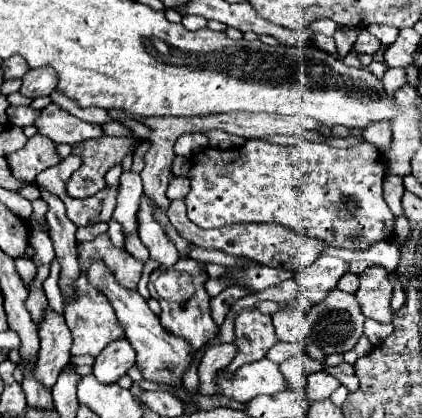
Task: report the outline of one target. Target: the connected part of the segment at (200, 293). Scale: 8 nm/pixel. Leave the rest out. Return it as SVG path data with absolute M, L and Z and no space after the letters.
M187 258L187 260L179 260L179 262L175 264L175 268L177 268L177 270L185 270L185 272L193 274L193 278L195 278L195 294L193 294L193 298L191 298L191 300L187 300L185 304L175 304L175 302L169 302L169 300L159 298L155 290L151 290L151 296L153 296L153 298L157 298L157 300L159 300L159 304L161 304L161 308L163 308L163 310L161 310L161 314L159 314L163 328L167 328L171 334L183 336L185 340L189 340L189 342L191 342L193 350L199 350L203 344L207 344L209 340L217 338L217 332L219 332L219 328L217 328L217 324L215 324L213 316L211 316L211 304L209 304L209 302L211 302L211 296L209 296L209 294L207 294L207 290L205 290L205 282L207 282L209 278L207 278L207 274L205 274L203 266L201 266L201 264L197 264L195 260L189 260L189 258Z

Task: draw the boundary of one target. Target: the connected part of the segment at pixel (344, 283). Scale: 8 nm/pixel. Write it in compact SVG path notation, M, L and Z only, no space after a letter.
M351 272L343 274L343 278L341 278L339 284L337 284L339 290L349 292L349 294L355 294L355 292L357 292L357 286L359 286L359 278L357 278L355 274L351 274Z

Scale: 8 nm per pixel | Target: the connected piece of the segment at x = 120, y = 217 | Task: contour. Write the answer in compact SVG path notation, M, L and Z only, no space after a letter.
M127 170L121 174L119 184L119 196L117 196L117 208L113 212L113 218L123 224L123 232L137 232L137 210L139 200L143 194L143 182L141 176L133 170Z

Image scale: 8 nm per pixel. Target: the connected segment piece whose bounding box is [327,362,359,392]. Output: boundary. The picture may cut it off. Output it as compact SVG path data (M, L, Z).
M343 362L343 364L339 364L339 366L329 366L327 372L329 372L331 376L335 376L343 386L347 386L349 392L355 392L355 390L359 388L359 380L357 380L357 376L355 376L353 364Z

